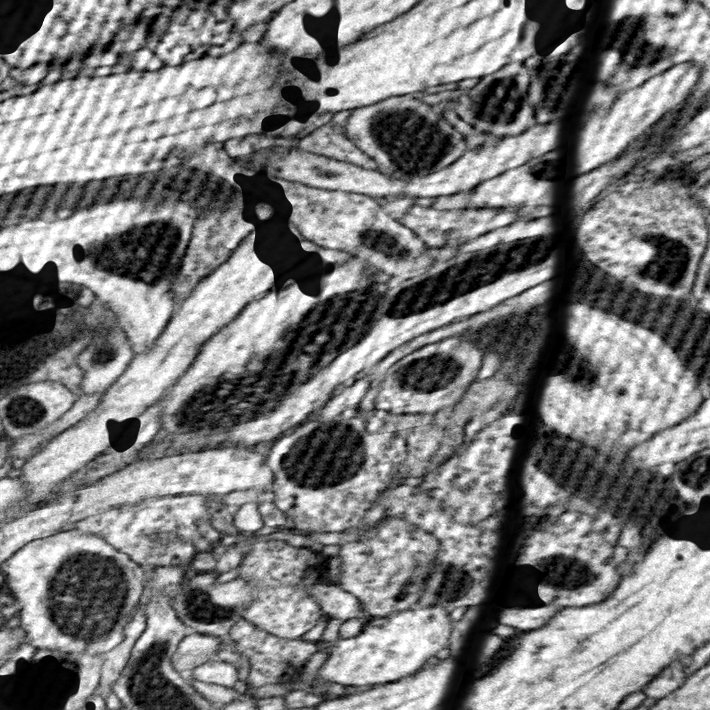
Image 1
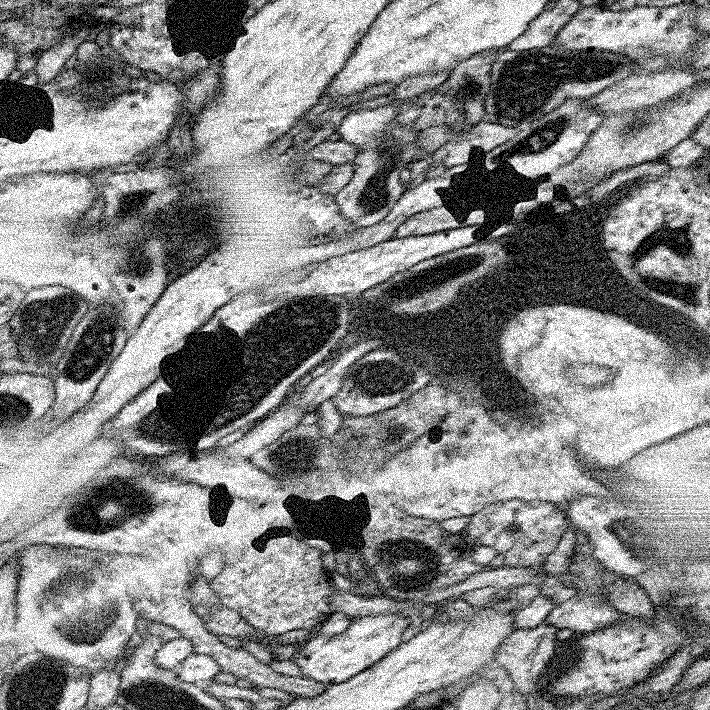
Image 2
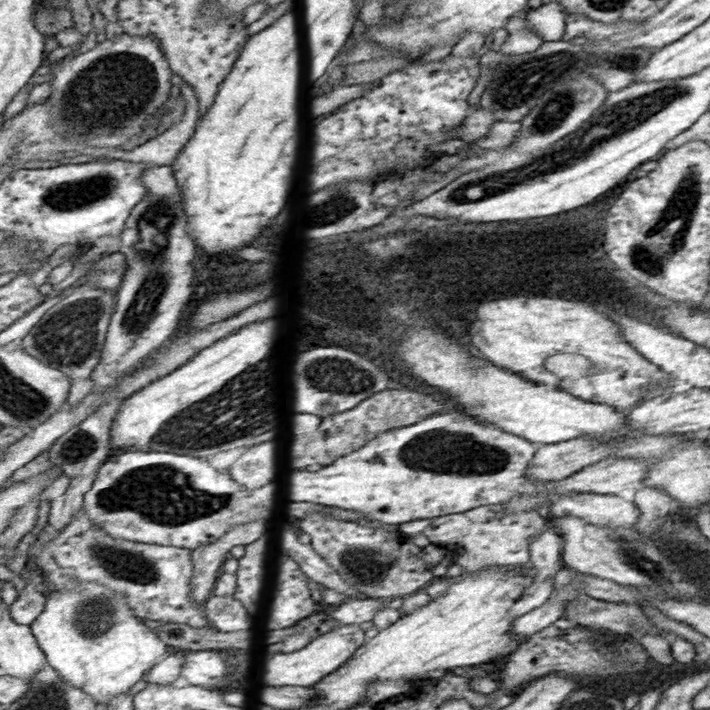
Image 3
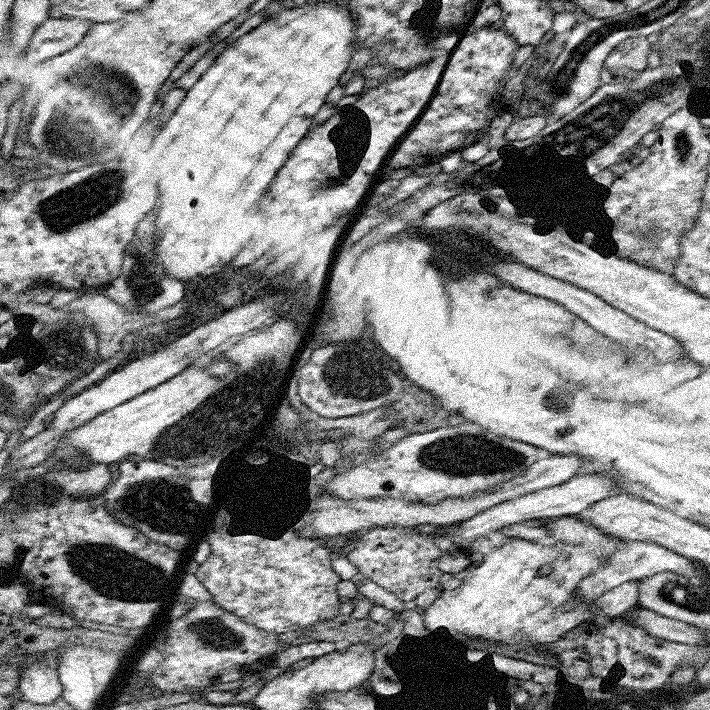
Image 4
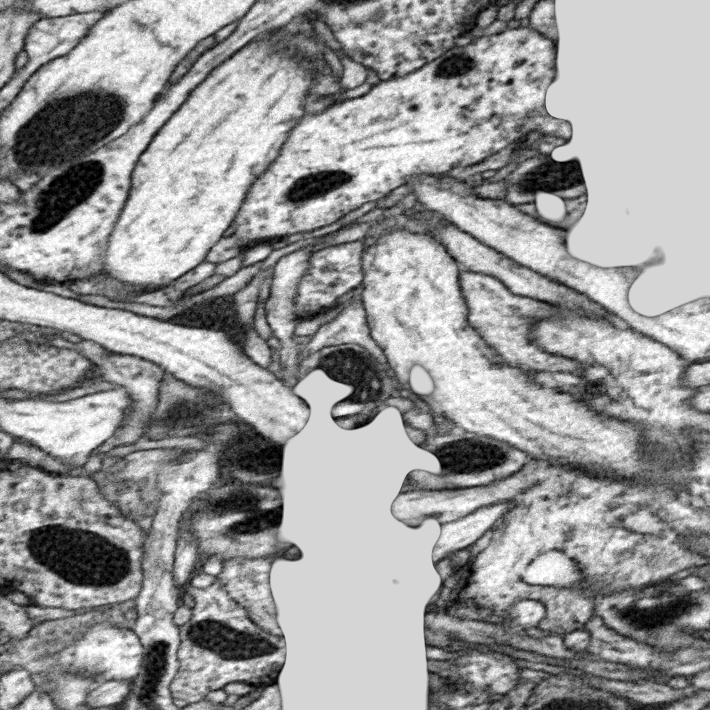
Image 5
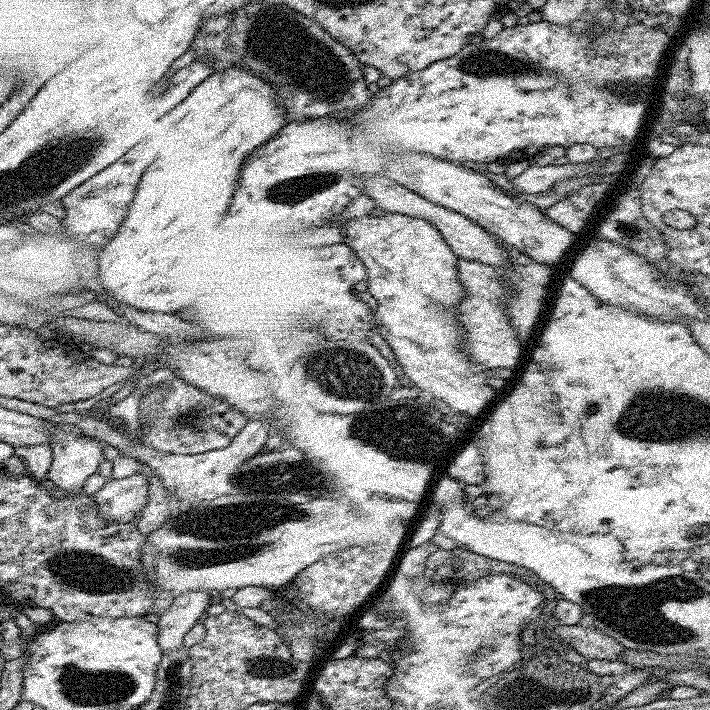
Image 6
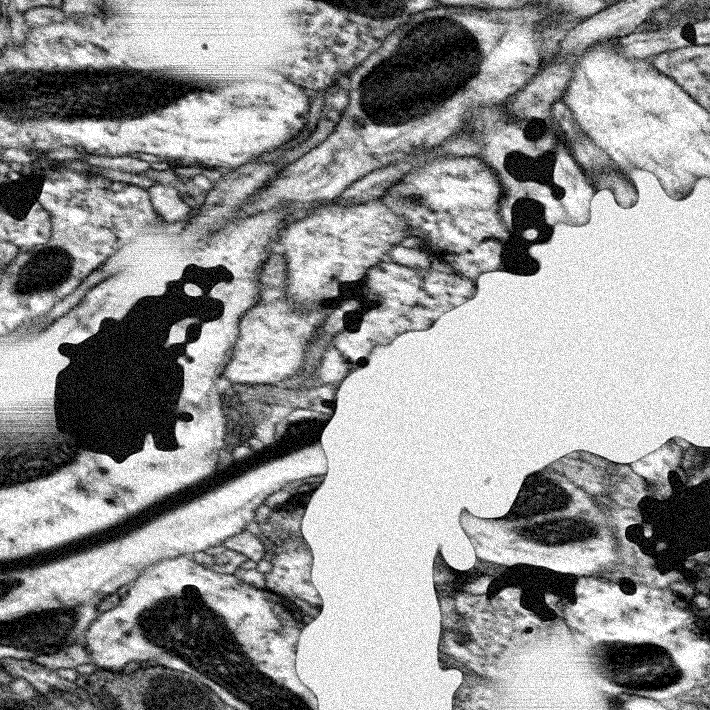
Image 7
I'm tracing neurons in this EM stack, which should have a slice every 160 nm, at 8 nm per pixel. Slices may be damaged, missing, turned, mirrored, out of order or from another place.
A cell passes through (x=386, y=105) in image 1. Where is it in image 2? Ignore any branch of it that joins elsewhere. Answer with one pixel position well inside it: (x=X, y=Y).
(x=385, y=148)

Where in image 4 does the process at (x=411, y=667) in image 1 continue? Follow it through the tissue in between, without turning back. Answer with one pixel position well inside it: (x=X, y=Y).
(x=340, y=670)

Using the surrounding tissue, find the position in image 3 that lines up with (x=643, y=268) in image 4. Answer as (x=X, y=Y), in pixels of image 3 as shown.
(x=657, y=277)

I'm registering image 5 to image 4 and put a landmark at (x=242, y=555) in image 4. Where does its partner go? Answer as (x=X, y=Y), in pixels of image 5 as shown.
(x=249, y=559)

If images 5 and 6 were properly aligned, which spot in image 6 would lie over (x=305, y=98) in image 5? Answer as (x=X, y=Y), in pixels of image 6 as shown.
(x=310, y=94)

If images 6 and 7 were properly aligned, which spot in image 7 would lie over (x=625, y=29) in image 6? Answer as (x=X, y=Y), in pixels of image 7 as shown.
(x=99, y=35)

